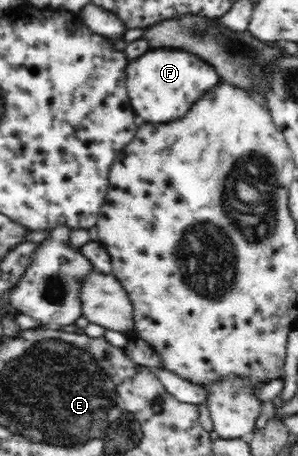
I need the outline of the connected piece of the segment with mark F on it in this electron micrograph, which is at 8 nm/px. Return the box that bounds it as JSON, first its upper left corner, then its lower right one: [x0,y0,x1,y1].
[126,50,220,122]

